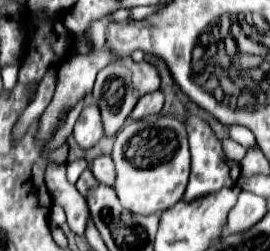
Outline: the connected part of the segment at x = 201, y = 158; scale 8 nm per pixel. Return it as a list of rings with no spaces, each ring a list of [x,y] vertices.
[[[191,116],[191,118],[187,118],[185,126],[187,126],[187,134],[189,134],[189,146],[191,146],[191,178],[189,178],[189,186],[185,190],[183,200],[193,202],[197,198],[215,194],[223,188],[233,188],[239,180],[239,174],[241,174],[239,162],[229,162],[225,158],[219,138],[213,136],[209,124],[203,118]]]

